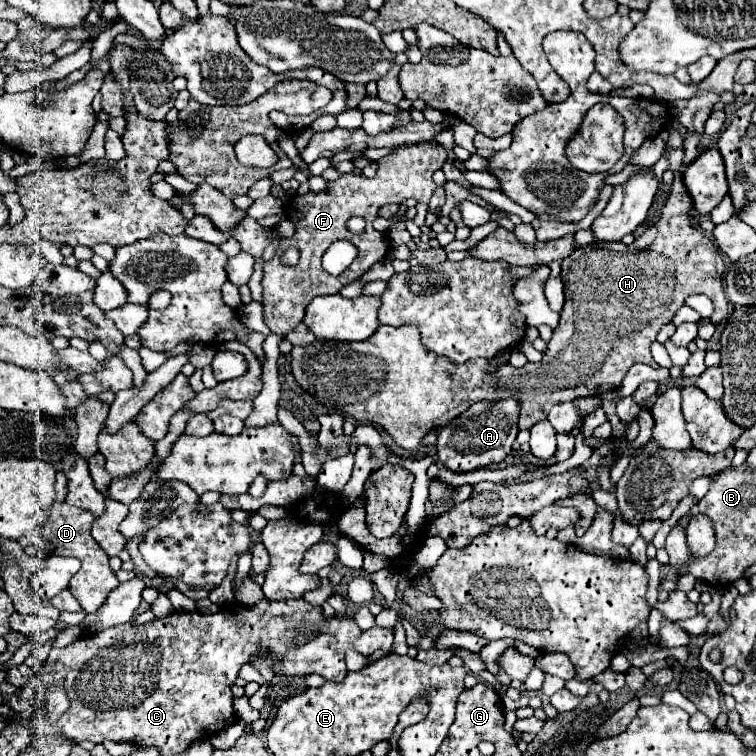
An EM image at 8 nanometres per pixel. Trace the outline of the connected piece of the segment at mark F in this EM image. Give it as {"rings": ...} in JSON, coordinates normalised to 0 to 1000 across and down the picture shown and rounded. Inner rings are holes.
{"rings":[[[578,188],[538,190],[522,196],[515,206],[504,209],[499,214],[501,220],[499,230],[491,238],[478,230],[454,230],[443,241],[433,241],[430,251],[422,257],[417,254],[409,254],[403,259],[385,257],[374,278],[380,288],[390,296],[393,307],[388,315],[374,315],[366,325],[364,339],[348,352],[348,407],[351,407],[351,426],[356,437],[369,444],[380,444],[393,429],[398,429],[403,418],[403,407],[417,392],[446,389],[456,376],[470,373],[475,365],[480,365],[493,349],[509,344],[515,333],[515,315],[512,310],[504,310],[491,299],[499,286],[499,278],[517,267],[536,267],[538,262],[567,270],[567,262],[578,249],[570,233],[591,214],[591,209],[594,209],[591,198]],[[467,286],[478,286],[485,294],[485,304],[475,312],[464,310],[456,299],[459,291]],[[443,317],[459,317],[475,331],[467,349],[448,365],[438,365],[435,360],[427,357],[426,352],[426,339]],[[382,325],[398,331],[398,341],[388,354],[374,352],[369,344]]]}

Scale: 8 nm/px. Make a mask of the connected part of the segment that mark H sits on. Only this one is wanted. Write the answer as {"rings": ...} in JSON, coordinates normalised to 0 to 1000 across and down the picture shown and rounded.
{"rings":[[[903,222],[893,228],[888,243],[888,257],[877,272],[874,291],[853,304],[835,325],[824,320],[800,320],[763,328],[745,344],[742,370],[747,376],[747,405],[742,410],[739,431],[726,450],[726,460],[716,479],[694,481],[692,487],[679,487],[676,481],[660,484],[657,492],[644,495],[647,476],[620,476],[612,484],[602,484],[599,497],[594,500],[591,476],[565,463],[557,455],[554,437],[546,429],[533,431],[501,431],[499,439],[480,452],[459,450],[414,450],[406,458],[388,458],[385,463],[385,489],[393,508],[409,519],[422,534],[435,545],[451,545],[470,553],[478,561],[504,563],[528,593],[552,598],[560,577],[573,566],[586,566],[602,550],[612,548],[626,532],[634,529],[665,529],[671,524],[687,524],[689,548],[687,566],[700,569],[713,556],[721,556],[726,542],[739,532],[758,532],[769,524],[795,524],[819,513],[829,489],[843,481],[858,481],[872,487],[861,474],[861,455],[866,452],[869,439],[877,429],[885,429],[893,413],[903,405],[906,394],[914,389],[933,389],[946,405],[940,426],[951,429],[962,421],[962,392],[956,386],[956,362],[959,349],[951,333],[946,333],[943,320],[914,299],[917,267],[903,243]]]}

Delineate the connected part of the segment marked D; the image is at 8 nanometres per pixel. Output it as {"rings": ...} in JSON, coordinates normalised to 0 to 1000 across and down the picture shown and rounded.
{"rings":[[[73,664],[65,669],[65,688],[33,706],[36,717],[49,722],[52,728],[57,728],[60,733],[73,733],[73,735],[91,733],[91,735],[99,735],[107,741],[107,754],[99,759],[99,765],[94,765],[91,780],[102,791],[102,796],[107,799],[107,804],[112,810],[128,810],[134,804],[134,799],[142,794],[144,783],[157,775],[155,762],[144,751],[144,735],[120,712],[123,690],[126,690],[126,683],[120,677],[102,672],[102,669],[94,669],[89,664],[83,664],[83,667]]]}

